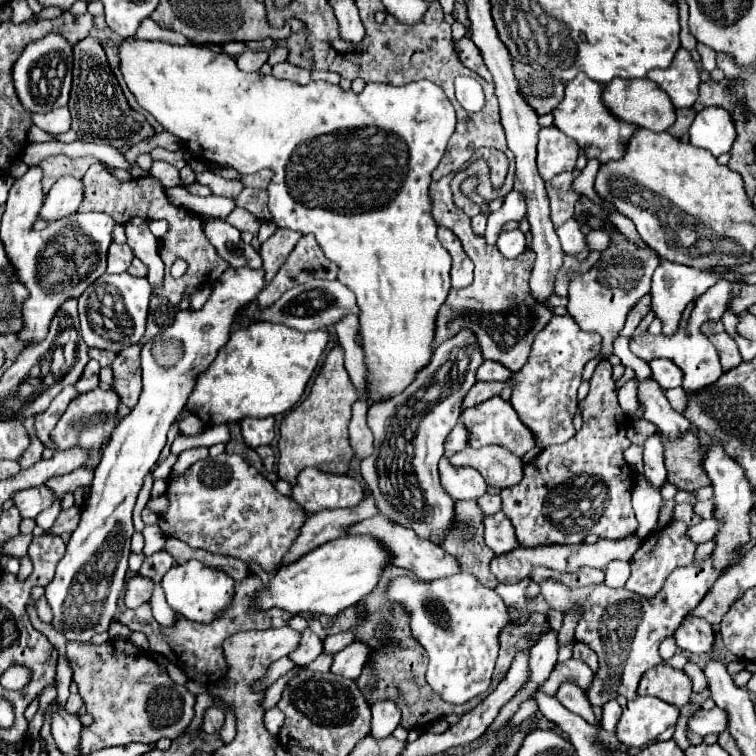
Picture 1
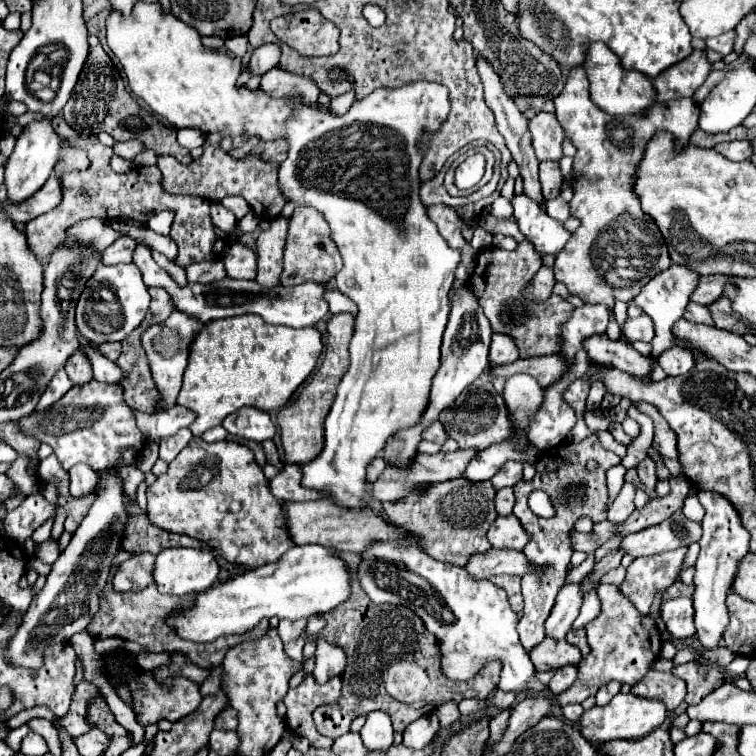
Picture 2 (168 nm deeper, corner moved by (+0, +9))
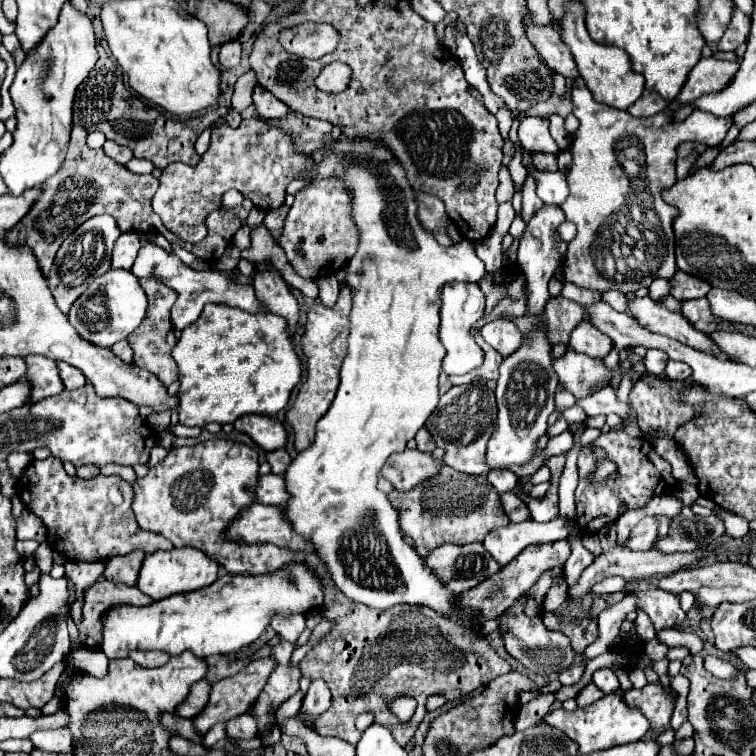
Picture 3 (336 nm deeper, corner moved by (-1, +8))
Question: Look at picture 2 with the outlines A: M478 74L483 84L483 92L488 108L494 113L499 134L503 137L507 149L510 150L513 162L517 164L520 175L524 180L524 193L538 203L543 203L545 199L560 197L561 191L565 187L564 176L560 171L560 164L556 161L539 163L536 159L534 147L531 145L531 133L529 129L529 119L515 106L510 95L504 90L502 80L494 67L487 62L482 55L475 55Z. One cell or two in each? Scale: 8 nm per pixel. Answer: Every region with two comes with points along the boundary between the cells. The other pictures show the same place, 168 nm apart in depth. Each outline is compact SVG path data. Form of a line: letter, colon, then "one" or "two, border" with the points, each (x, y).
A: two, border (539, 163), (538, 181), (544, 199)

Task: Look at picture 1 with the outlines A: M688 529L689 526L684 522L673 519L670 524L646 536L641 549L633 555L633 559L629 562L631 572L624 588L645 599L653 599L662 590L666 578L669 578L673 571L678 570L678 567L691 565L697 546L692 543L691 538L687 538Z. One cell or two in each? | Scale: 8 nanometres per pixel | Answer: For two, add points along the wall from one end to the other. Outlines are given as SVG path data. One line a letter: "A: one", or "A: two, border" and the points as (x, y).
A: one

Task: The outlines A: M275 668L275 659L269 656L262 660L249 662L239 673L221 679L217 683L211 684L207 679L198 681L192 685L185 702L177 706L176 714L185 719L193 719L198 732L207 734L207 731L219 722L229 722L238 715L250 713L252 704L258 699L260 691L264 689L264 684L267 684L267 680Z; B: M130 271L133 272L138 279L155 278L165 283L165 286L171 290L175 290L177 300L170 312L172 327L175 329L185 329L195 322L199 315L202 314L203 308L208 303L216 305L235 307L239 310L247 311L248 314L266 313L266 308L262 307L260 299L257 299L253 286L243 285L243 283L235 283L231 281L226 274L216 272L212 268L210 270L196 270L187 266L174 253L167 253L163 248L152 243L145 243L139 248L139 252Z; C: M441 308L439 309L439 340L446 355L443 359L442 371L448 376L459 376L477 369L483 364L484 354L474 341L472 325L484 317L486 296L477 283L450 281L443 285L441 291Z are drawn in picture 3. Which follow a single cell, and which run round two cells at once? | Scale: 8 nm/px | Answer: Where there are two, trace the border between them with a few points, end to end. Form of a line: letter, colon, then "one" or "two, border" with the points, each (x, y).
A: two, border (212, 684), (208, 701), (193, 719)
B: one
C: one

